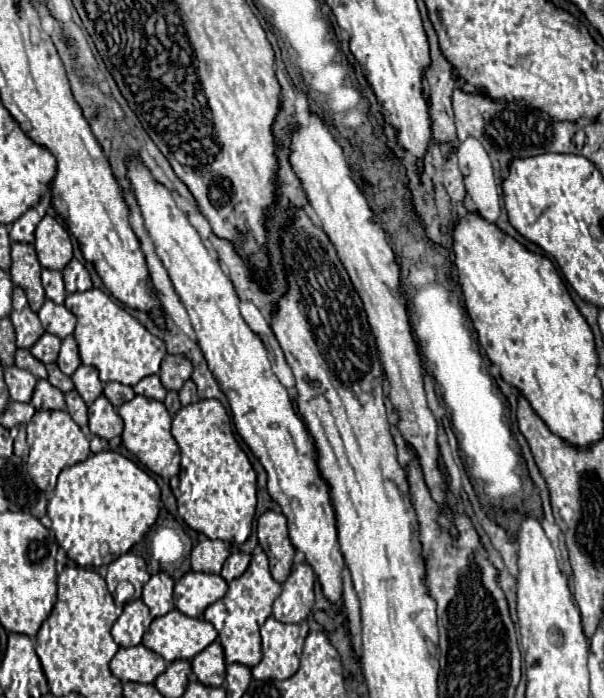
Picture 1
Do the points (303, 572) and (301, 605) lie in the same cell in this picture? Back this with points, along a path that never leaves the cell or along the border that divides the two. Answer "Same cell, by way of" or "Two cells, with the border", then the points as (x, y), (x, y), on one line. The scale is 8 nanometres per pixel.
Same cell, by way of (303, 603)

